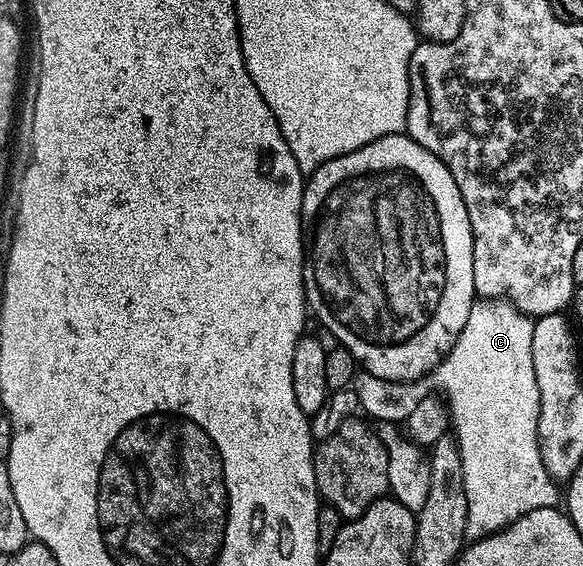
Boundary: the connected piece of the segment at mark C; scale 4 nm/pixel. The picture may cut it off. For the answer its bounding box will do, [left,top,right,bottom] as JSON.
[430,298,562,541]

